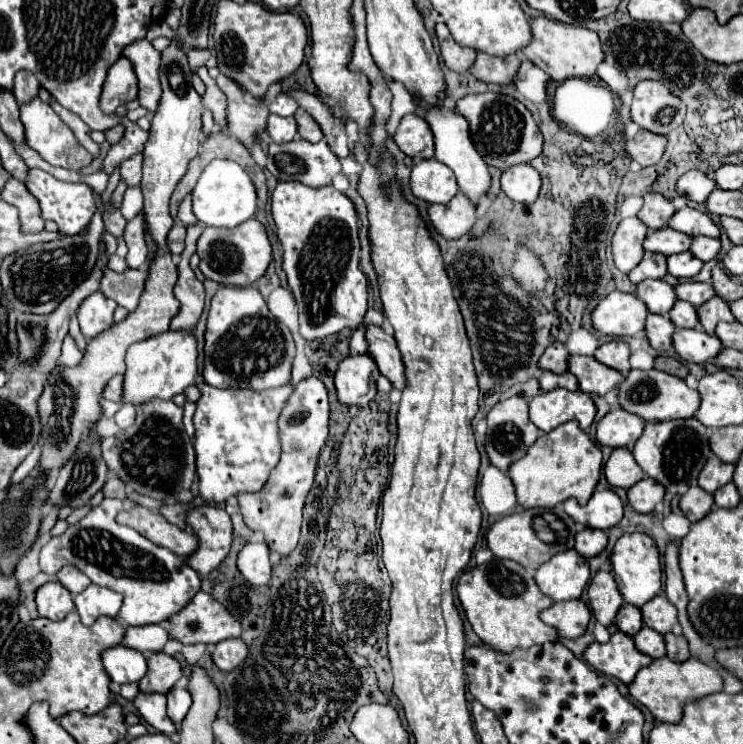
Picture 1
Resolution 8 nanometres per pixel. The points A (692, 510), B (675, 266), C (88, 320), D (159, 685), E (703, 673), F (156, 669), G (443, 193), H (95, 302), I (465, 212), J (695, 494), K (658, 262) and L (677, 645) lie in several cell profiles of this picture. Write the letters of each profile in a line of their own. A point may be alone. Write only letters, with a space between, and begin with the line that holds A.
A J
B
C H
D F
E
G
I
K
L

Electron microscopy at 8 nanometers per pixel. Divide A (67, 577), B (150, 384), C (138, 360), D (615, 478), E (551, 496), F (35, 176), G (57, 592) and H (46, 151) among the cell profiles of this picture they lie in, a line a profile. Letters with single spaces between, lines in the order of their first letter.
A
B C
D
E
F
G
H

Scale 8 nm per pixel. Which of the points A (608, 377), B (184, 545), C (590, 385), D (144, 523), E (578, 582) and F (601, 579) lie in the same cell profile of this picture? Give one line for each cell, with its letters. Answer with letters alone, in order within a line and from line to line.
A C
B D
E
F

